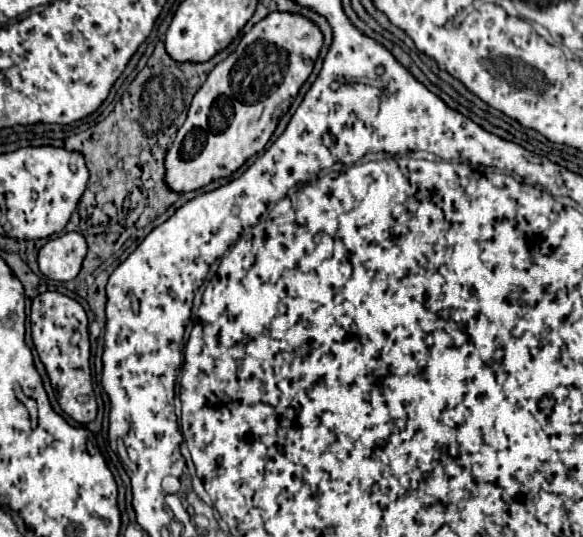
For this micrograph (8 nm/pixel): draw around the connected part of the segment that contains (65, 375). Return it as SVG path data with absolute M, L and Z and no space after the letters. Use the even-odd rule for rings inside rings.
M43 292L31 304L31 336L35 350L47 370L51 386L57 390L57 402L75 422L87 424L97 416L90 368L88 318L79 302L61 292Z

